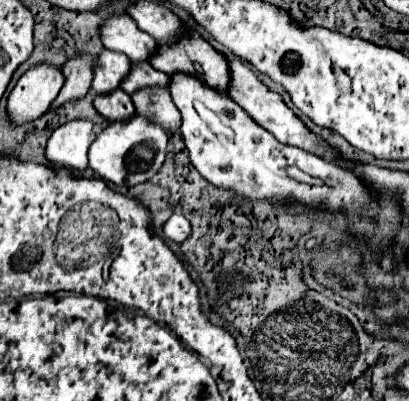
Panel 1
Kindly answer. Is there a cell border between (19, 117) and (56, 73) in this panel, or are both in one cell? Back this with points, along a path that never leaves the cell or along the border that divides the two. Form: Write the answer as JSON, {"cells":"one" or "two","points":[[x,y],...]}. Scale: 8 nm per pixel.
{"cells":"one","points":[[49,78]]}

